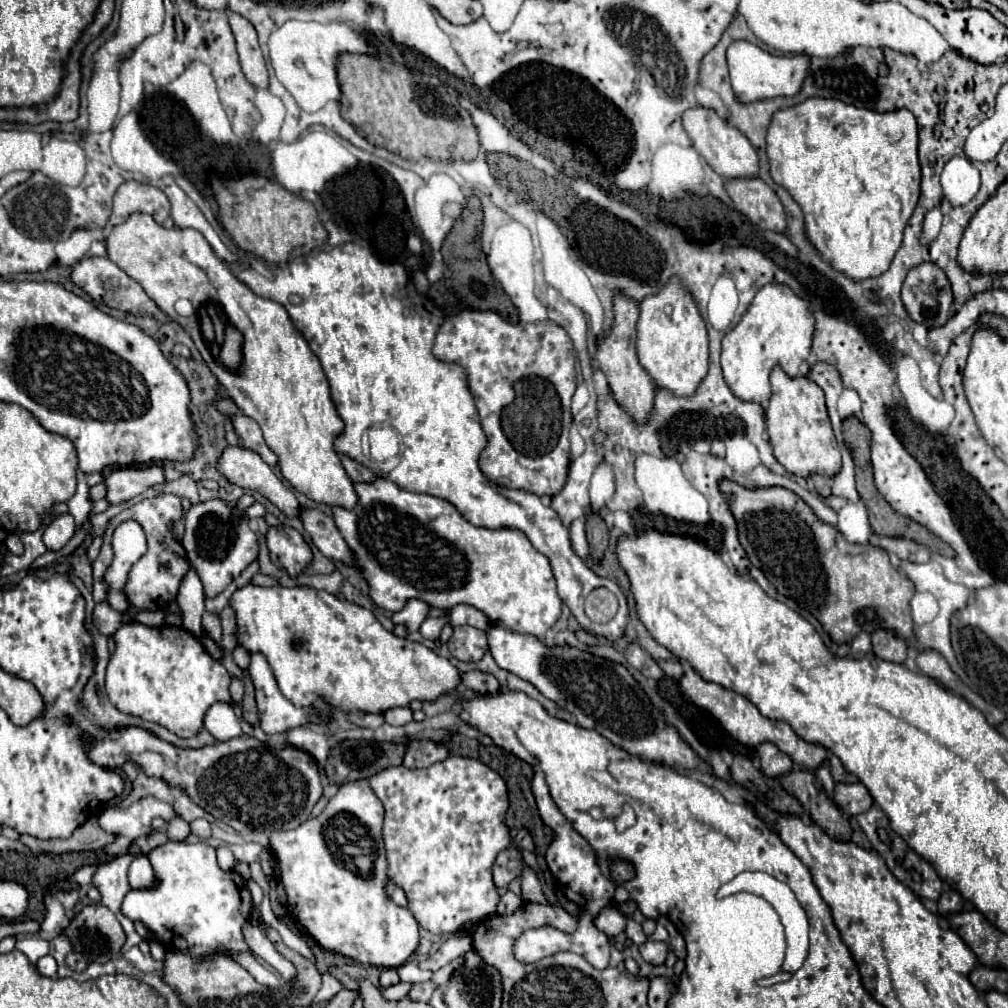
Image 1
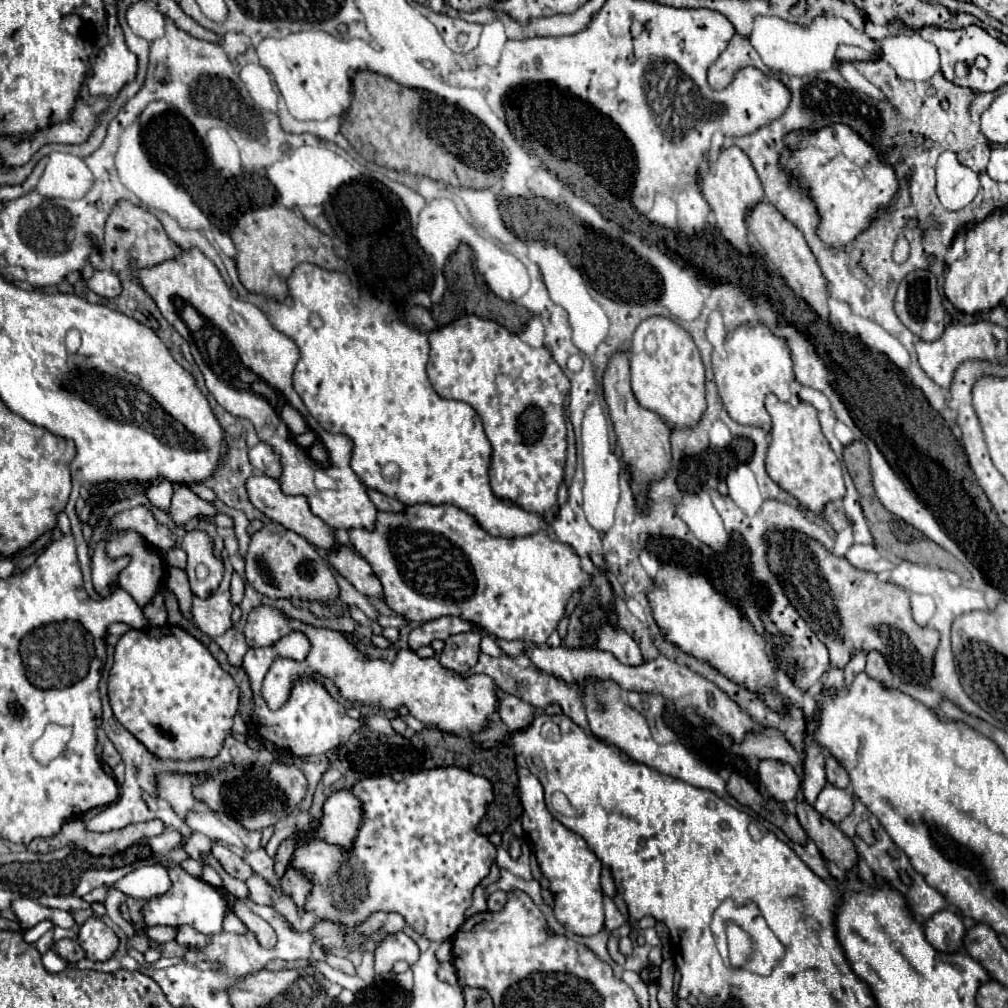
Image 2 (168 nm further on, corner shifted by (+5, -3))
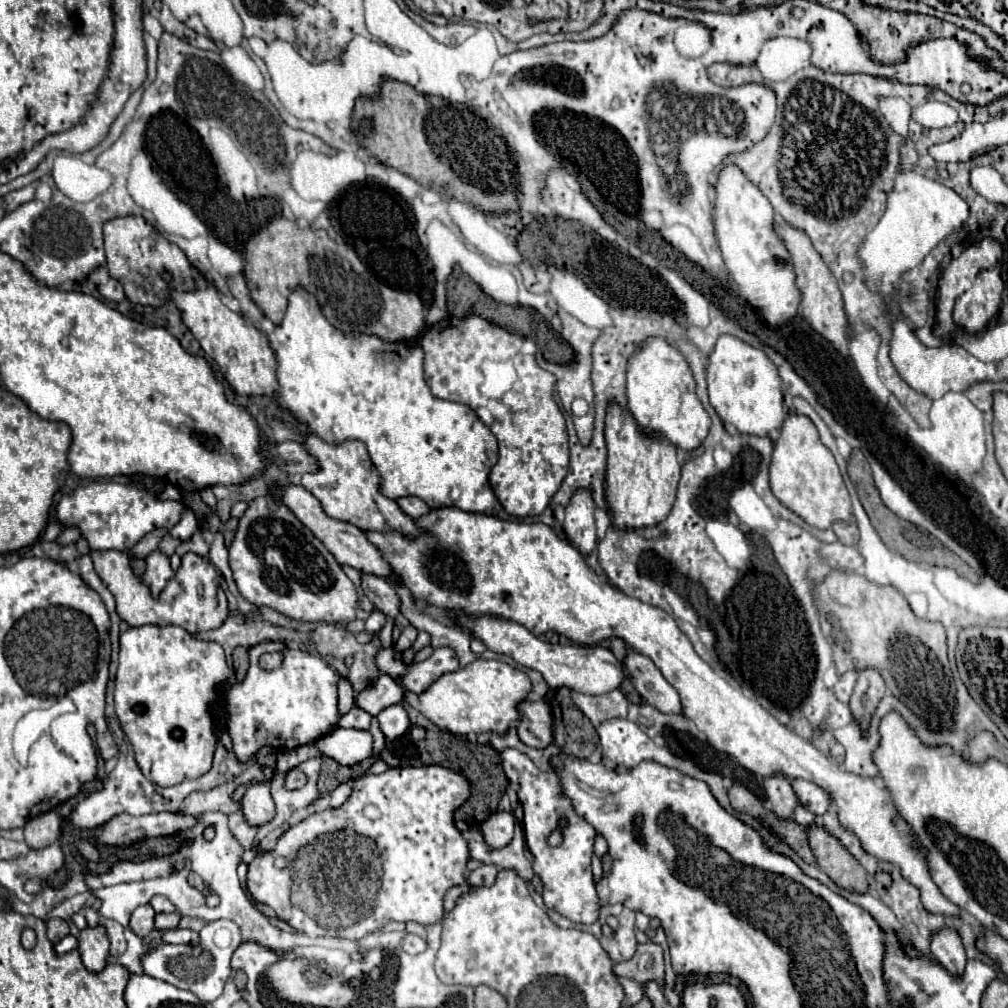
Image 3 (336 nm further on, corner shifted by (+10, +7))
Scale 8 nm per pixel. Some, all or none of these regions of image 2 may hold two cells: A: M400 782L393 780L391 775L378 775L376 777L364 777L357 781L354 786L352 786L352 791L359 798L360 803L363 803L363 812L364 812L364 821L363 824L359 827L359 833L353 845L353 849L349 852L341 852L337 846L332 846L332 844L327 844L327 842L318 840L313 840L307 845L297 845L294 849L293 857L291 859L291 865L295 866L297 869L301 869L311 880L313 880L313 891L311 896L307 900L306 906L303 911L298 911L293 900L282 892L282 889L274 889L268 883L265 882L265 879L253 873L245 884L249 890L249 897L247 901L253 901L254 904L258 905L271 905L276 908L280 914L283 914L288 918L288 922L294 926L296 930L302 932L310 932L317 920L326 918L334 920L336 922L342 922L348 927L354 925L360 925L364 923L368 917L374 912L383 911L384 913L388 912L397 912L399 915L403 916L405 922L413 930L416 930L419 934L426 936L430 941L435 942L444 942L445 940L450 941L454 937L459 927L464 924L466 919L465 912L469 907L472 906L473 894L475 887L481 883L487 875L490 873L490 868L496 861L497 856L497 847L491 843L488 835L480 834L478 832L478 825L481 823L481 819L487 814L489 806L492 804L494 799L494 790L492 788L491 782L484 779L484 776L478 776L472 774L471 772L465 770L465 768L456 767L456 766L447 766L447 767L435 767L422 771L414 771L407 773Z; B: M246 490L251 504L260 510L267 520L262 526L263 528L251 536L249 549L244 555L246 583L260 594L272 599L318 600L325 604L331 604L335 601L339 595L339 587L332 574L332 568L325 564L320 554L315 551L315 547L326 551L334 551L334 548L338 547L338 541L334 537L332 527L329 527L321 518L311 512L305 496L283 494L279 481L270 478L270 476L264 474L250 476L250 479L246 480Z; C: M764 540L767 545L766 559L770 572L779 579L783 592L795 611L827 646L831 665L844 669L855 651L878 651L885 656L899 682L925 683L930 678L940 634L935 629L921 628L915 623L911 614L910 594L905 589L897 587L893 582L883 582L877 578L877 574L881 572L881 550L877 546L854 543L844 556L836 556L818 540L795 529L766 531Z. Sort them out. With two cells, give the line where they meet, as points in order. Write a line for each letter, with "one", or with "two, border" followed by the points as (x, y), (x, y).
A: one
B: two, border (267, 520), (277, 521), (288, 529), (302, 535), (314, 547)
C: two, border (843, 557), (846, 557), (860, 569), (877, 573)

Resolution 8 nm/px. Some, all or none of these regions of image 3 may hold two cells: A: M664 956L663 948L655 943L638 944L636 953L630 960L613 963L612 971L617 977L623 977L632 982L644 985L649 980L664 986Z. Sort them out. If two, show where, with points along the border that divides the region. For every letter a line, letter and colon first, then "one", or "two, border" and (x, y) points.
A: one

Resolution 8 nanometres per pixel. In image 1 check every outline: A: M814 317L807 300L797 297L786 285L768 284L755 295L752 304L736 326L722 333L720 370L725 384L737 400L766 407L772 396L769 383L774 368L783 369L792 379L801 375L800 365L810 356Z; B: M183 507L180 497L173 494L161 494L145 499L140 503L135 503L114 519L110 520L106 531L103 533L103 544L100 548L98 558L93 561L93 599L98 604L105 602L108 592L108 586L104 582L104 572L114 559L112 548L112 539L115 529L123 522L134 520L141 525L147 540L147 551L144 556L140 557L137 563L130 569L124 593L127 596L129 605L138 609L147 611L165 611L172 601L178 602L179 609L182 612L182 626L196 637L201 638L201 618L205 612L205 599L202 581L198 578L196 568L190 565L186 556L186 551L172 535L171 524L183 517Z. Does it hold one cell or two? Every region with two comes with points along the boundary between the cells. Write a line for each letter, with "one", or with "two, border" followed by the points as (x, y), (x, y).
A: one
B: two, border (190, 565), (179, 582), (175, 599)

